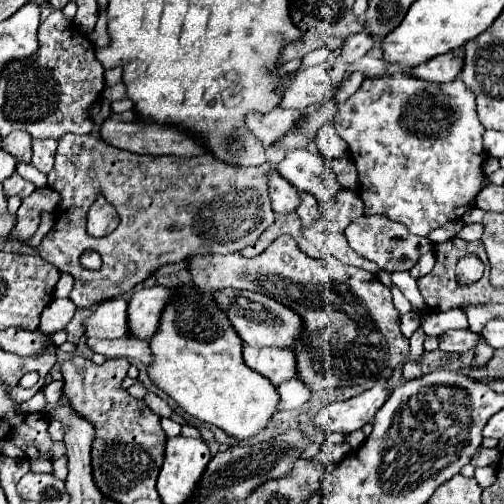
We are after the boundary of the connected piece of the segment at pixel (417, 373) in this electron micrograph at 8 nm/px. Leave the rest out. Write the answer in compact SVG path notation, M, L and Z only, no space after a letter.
M419 357L411 362L408 362L403 367L403 377L405 380L415 379L421 376L421 365L419 363Z

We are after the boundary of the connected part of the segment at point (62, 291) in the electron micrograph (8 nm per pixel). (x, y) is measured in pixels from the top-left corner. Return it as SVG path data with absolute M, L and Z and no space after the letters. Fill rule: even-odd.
M61 273L60 279L53 293L55 298L68 298L74 287L74 278L68 273Z

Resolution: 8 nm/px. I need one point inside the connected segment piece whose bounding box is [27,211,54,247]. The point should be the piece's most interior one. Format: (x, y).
(47, 221)

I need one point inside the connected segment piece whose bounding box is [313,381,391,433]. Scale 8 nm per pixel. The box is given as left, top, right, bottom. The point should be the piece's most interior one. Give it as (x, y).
(346, 416)

